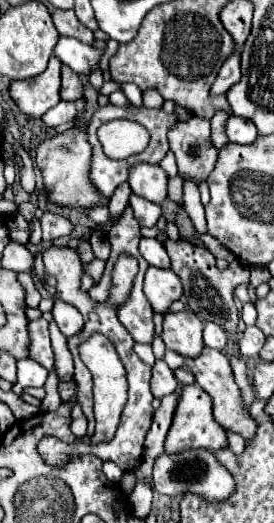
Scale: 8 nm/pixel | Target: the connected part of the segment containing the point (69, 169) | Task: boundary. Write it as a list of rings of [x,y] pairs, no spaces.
[[[73,128],[67,130],[51,140],[45,140],[37,148],[35,164],[41,170],[43,176],[43,188],[49,194],[53,202],[65,204],[65,206],[75,206],[77,210],[83,212],[83,208],[103,204],[105,200],[93,192],[91,184],[87,184],[87,168],[91,160],[91,144],[87,144],[87,134],[85,128]]]

